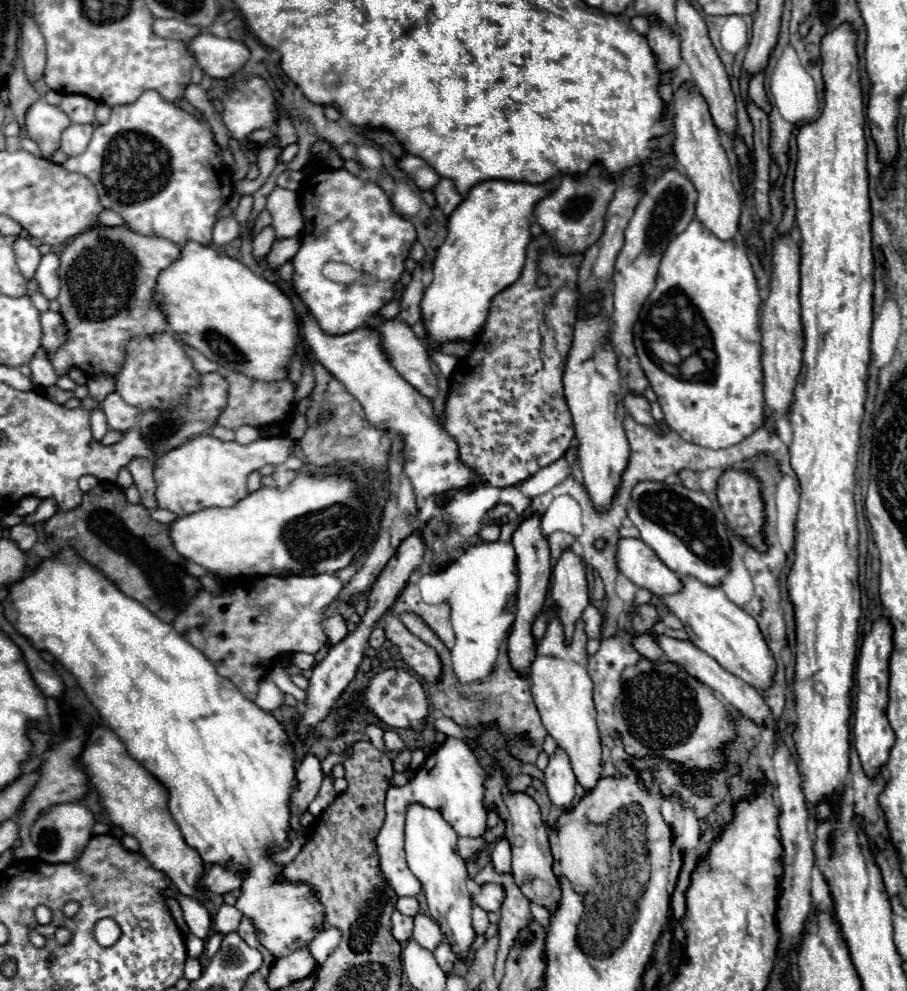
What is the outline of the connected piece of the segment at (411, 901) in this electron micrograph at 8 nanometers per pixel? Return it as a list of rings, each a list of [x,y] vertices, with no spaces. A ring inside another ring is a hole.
[[[399,897],[399,901],[395,903],[395,909],[403,915],[415,915],[419,911],[419,903],[415,897]]]

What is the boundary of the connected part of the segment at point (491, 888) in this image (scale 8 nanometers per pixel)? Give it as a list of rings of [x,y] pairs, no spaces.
[[[485,883],[481,885],[481,891],[477,895],[471,895],[471,899],[473,899],[473,905],[479,905],[487,913],[491,911],[499,913],[501,903],[503,903],[503,887],[495,883]]]

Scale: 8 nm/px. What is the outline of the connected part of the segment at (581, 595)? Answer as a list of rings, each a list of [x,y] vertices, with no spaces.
[[[567,549],[567,553],[559,557],[553,569],[551,595],[555,605],[559,607],[559,617],[565,627],[565,637],[569,641],[573,635],[575,621],[581,617],[583,609],[589,605],[585,563],[573,549]]]

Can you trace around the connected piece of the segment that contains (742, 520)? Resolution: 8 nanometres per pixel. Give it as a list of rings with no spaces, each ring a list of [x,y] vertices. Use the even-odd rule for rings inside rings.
[[[725,469],[719,477],[719,487],[717,487],[717,503],[721,505],[721,511],[727,519],[727,525],[731,527],[733,533],[741,535],[747,543],[755,545],[759,551],[765,551],[763,545],[763,501],[759,497],[759,483],[755,477],[747,475],[745,471],[739,469]]]

